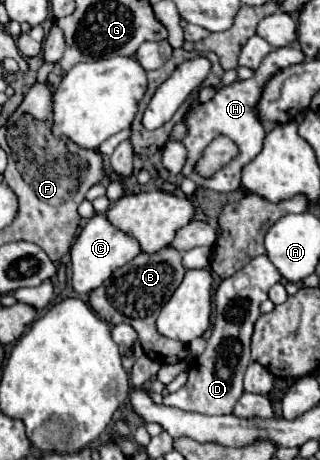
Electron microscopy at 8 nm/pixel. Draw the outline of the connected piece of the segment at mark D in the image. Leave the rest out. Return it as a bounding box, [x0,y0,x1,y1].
[164,255,282,415]

